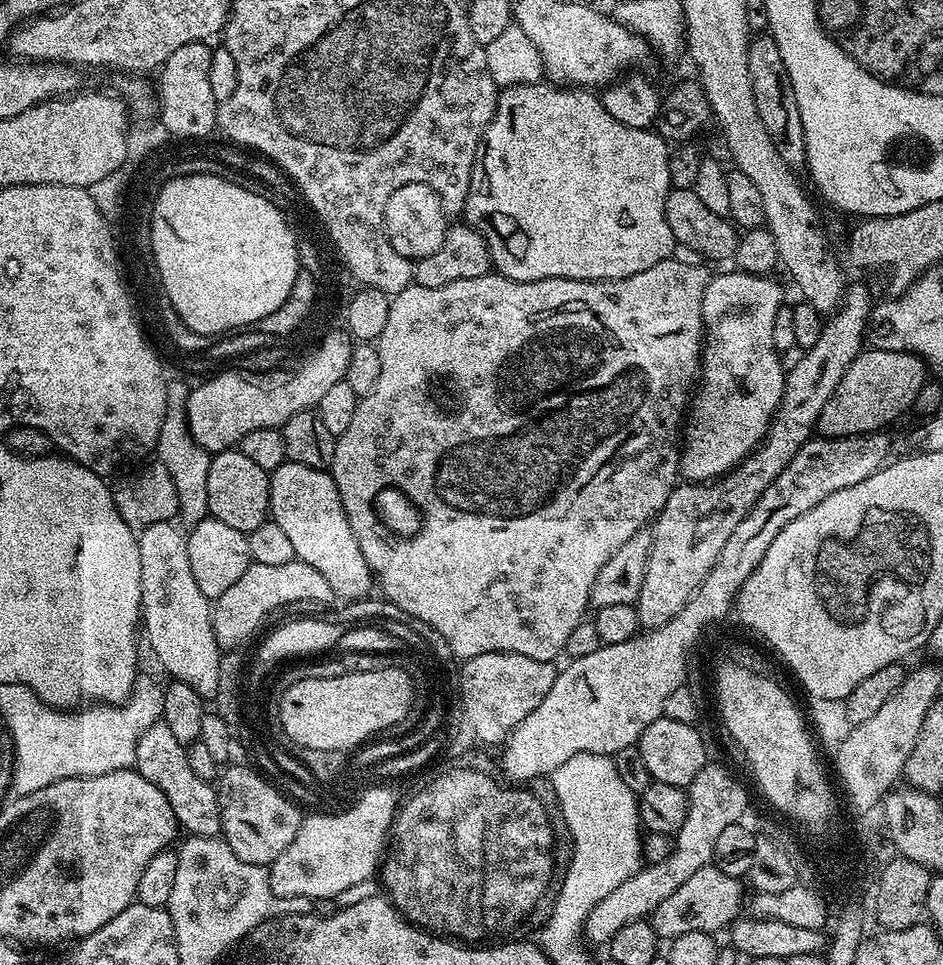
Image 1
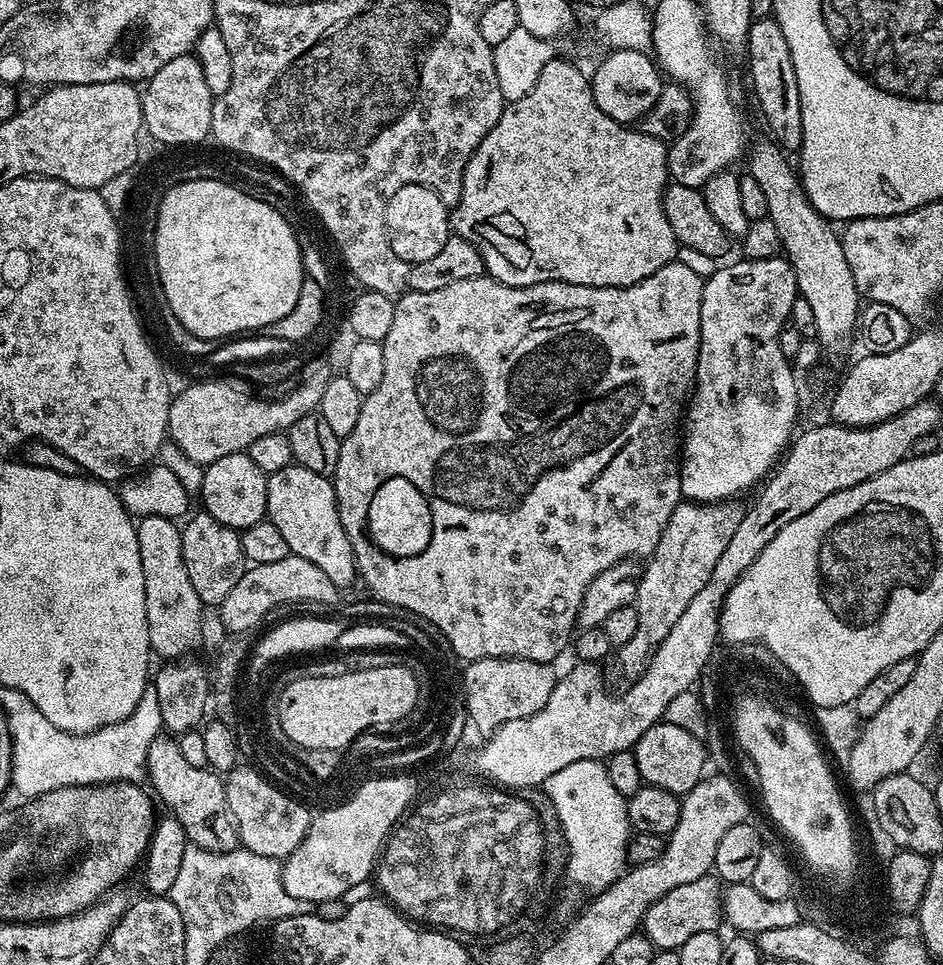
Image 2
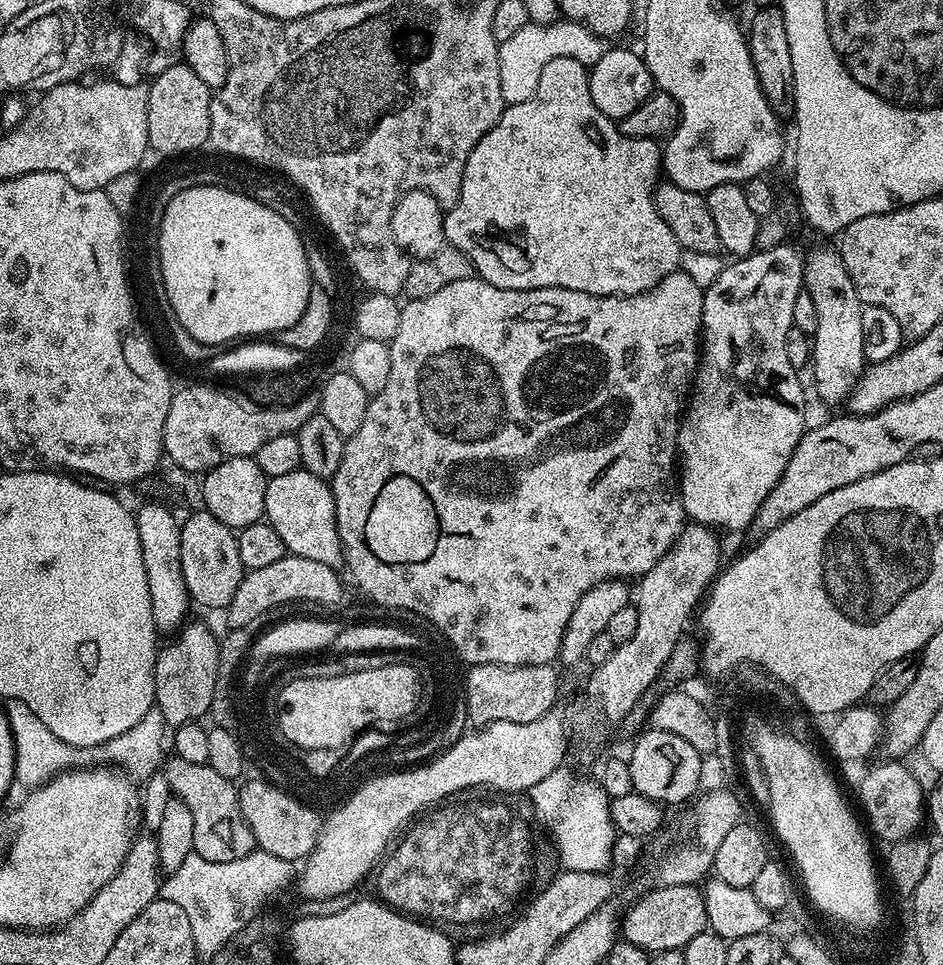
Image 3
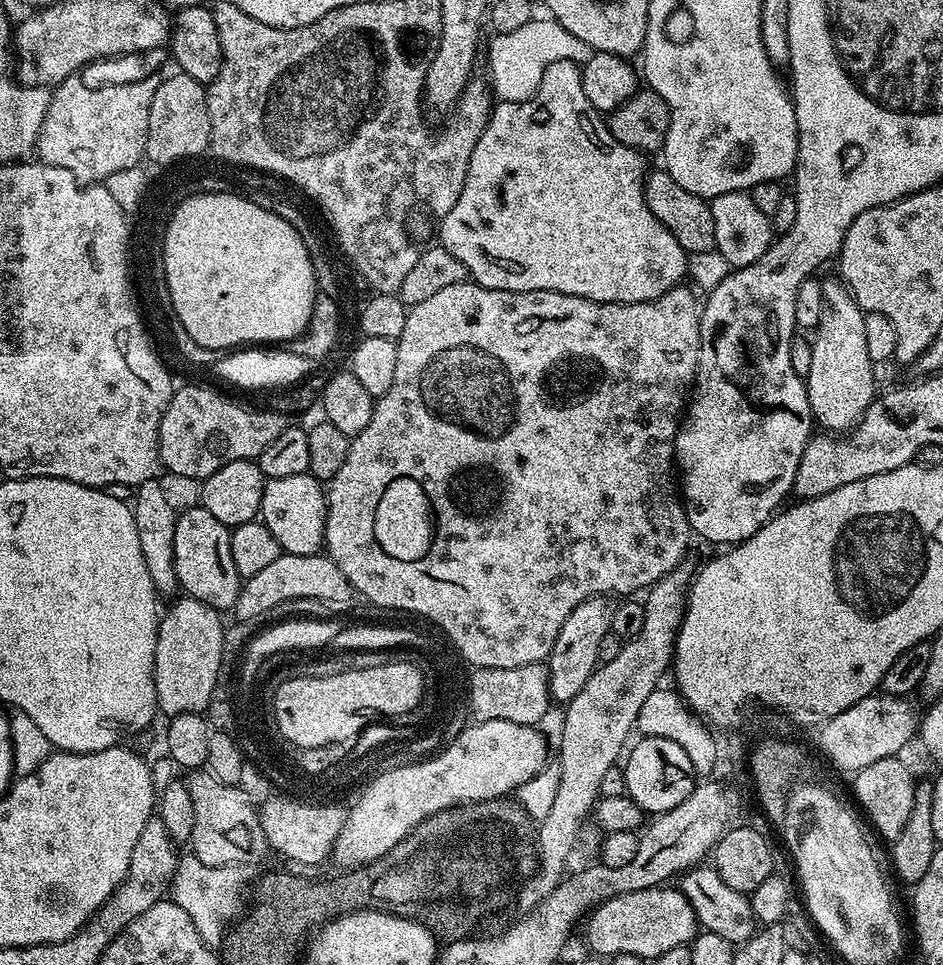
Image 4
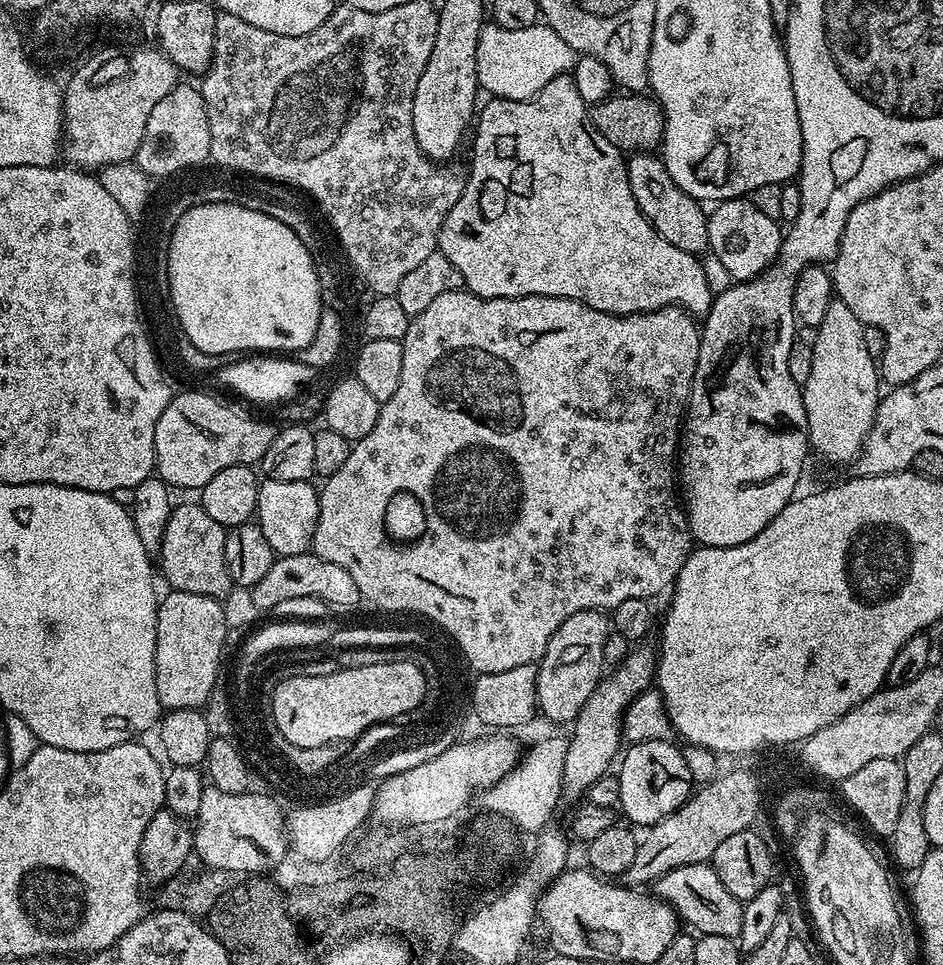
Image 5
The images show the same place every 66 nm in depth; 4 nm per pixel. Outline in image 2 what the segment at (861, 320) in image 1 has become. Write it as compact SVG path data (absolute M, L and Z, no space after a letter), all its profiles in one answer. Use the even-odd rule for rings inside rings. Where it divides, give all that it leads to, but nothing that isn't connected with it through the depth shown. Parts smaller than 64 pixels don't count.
M735 499L718 504L681 502L674 514L670 514L670 522L666 530L662 530L658 546L647 557L640 573L634 605L638 610L638 630L630 642L618 648L620 668L628 678L635 678L644 672L662 638L674 630L686 606L694 602L694 594L698 594L698 590L710 582L710 574L714 574L714 566L718 558L722 558L722 550L726 550L730 538L734 538L734 530L738 530L738 522L742 522L746 511L743 503L736 503L740 502Z

